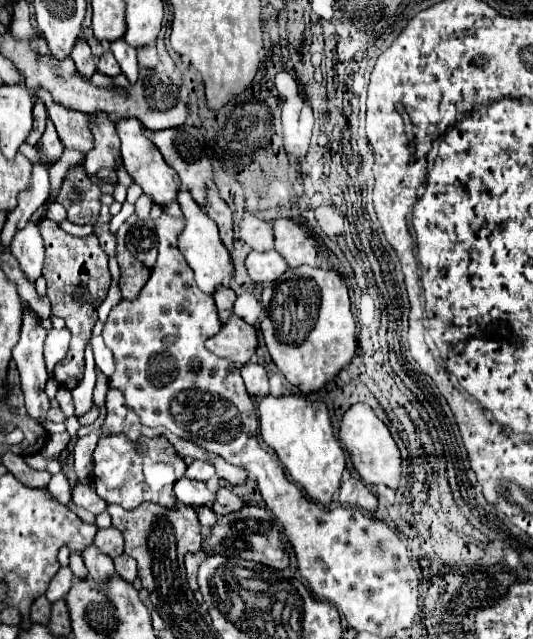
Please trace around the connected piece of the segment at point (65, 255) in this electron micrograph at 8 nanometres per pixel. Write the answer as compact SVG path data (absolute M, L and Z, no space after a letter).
M42 219L38 225L40 235L46 247L46 259L42 277L48 283L48 297L52 303L52 315L62 317L66 321L66 329L72 333L66 357L56 363L54 377L58 383L66 383L66 379L76 377L82 379L84 375L84 349L92 335L92 327L98 321L98 307L106 297L106 271L108 271L108 255L102 249L96 235L88 237L74 237L54 225L50 219Z

